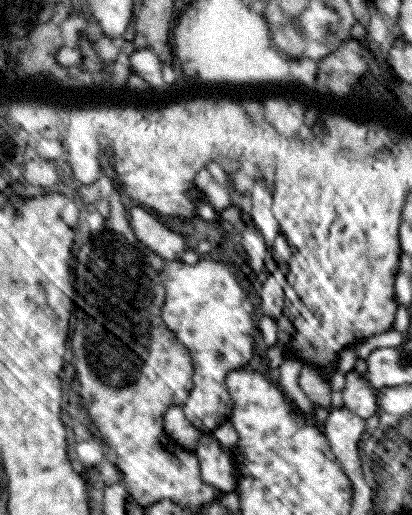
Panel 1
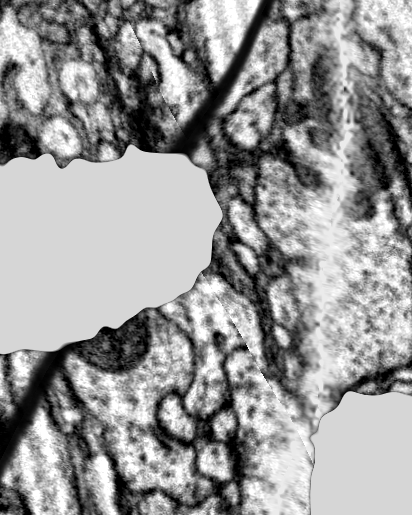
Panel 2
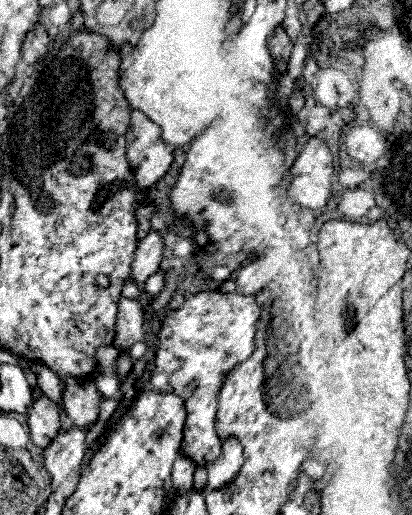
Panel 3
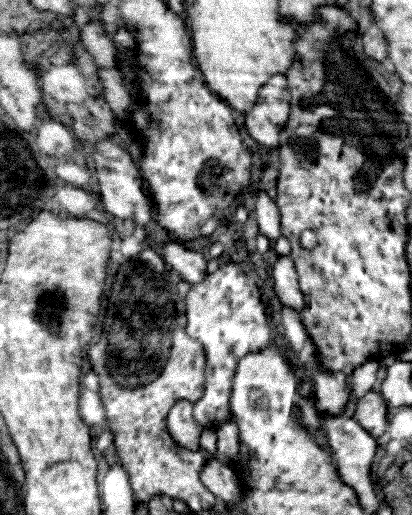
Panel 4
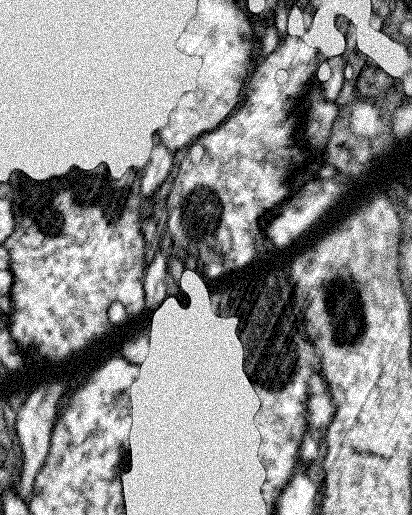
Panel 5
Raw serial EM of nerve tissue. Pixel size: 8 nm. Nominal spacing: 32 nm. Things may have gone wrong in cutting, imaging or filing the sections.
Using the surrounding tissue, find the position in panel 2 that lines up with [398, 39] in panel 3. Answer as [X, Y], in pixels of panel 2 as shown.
[4, 24]

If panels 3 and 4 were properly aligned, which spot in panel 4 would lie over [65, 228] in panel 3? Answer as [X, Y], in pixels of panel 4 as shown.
[339, 209]

